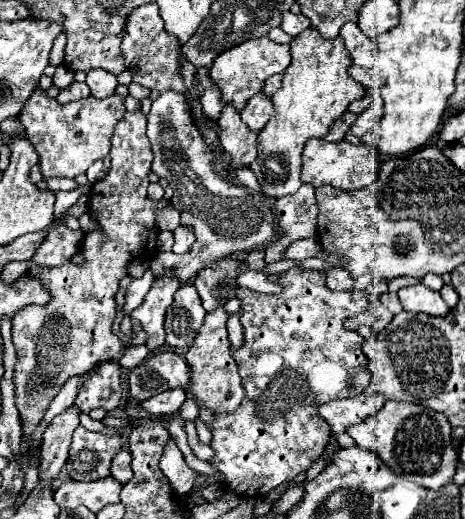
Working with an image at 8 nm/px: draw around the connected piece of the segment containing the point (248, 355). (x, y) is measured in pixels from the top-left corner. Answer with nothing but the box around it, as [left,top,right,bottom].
[196,267,370,497]

